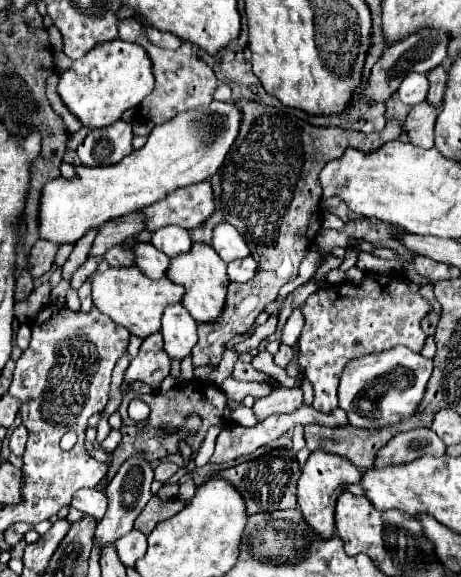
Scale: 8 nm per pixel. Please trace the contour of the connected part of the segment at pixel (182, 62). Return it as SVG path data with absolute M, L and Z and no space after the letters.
M122 19L118 23L118 35L124 41L144 45L144 49L148 51L148 55L152 59L156 87L138 107L138 119L140 121L150 121L154 125L160 125L162 121L168 121L170 117L176 117L176 113L184 113L188 109L196 109L200 105L208 105L214 99L212 95L214 95L214 91L218 87L216 73L206 61L202 61L192 51L192 43L184 41L180 45L180 49L176 49L176 51L160 49L160 47L148 43L148 39L144 37L144 31L142 31L142 23L136 21L136 19Z

